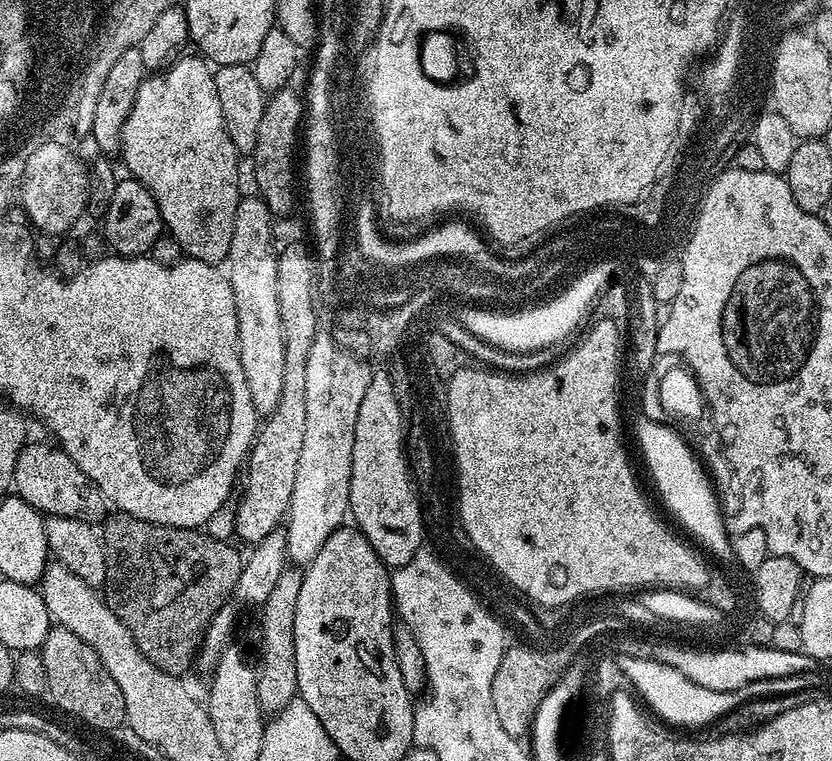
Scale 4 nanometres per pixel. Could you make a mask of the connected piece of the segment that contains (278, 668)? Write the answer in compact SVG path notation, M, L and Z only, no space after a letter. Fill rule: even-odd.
M289 566L284 569L282 578L274 585L274 590L266 598L266 602L259 605L260 612L260 668L256 672L256 689L258 702L265 713L281 712L291 700L297 697L298 670L294 662L294 610L298 610L298 590L302 590L304 573L299 567Z

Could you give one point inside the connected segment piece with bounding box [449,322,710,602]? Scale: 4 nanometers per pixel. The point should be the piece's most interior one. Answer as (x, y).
(548, 492)

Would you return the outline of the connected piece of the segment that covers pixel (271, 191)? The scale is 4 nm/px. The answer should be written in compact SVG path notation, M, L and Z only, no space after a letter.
M279 88L267 97L262 123L258 125L258 142L250 154L252 172L256 175L255 191L276 218L291 217L296 208L296 140L298 144L302 136L306 104L294 88Z

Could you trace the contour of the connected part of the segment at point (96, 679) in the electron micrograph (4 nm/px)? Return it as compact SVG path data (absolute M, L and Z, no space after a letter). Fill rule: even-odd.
M53 626L48 629L44 645L38 649L42 658L42 666L46 666L47 695L64 712L77 716L84 724L100 730L116 730L119 724L125 723L124 699L122 690L118 690L118 682L110 678L106 666L98 658L98 654L78 634L70 630Z

